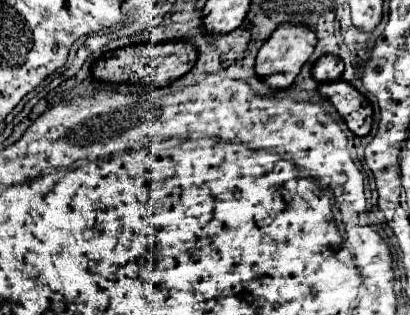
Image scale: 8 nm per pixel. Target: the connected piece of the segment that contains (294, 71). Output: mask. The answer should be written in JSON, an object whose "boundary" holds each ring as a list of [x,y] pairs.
{"boundary":[[[279,24],[279,28],[271,34],[271,38],[267,38],[267,42],[261,46],[259,54],[257,54],[257,76],[267,82],[271,88],[287,88],[293,84],[295,76],[299,74],[301,66],[307,62],[307,58],[313,54],[317,44],[317,36],[311,28],[303,26],[303,24]]]}

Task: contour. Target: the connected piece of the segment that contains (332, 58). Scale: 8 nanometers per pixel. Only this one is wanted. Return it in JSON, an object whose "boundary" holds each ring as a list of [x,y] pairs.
{"boundary":[[[325,54],[313,64],[313,76],[319,82],[331,82],[339,80],[343,74],[343,62],[335,54]]]}

